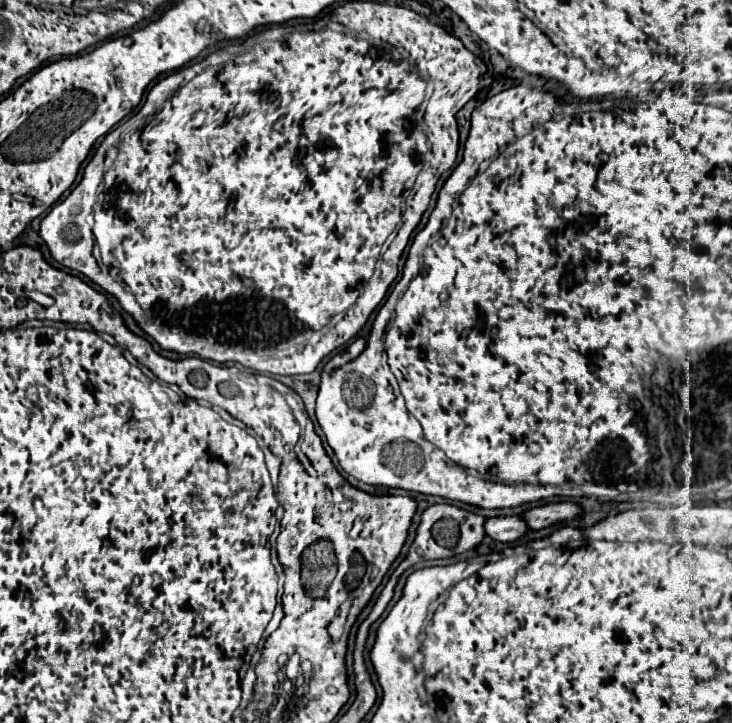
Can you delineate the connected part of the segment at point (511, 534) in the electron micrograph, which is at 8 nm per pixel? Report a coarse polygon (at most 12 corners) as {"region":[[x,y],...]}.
{"region":[[521,517],[487,519],[495,541],[515,543],[529,531]]}

